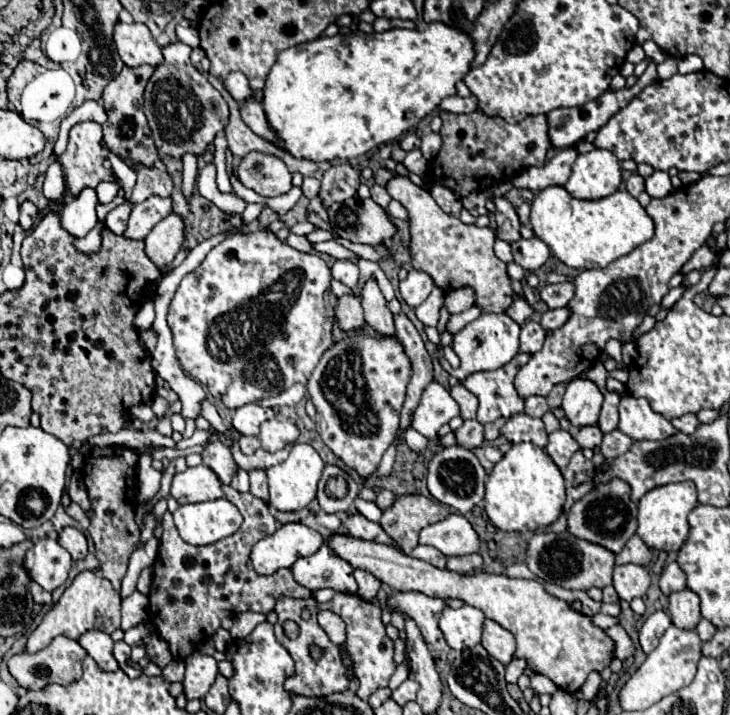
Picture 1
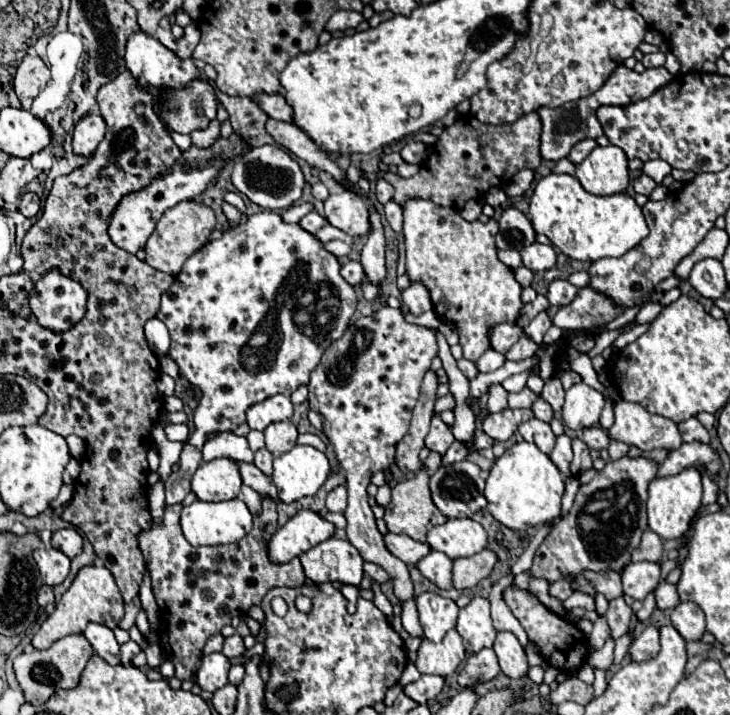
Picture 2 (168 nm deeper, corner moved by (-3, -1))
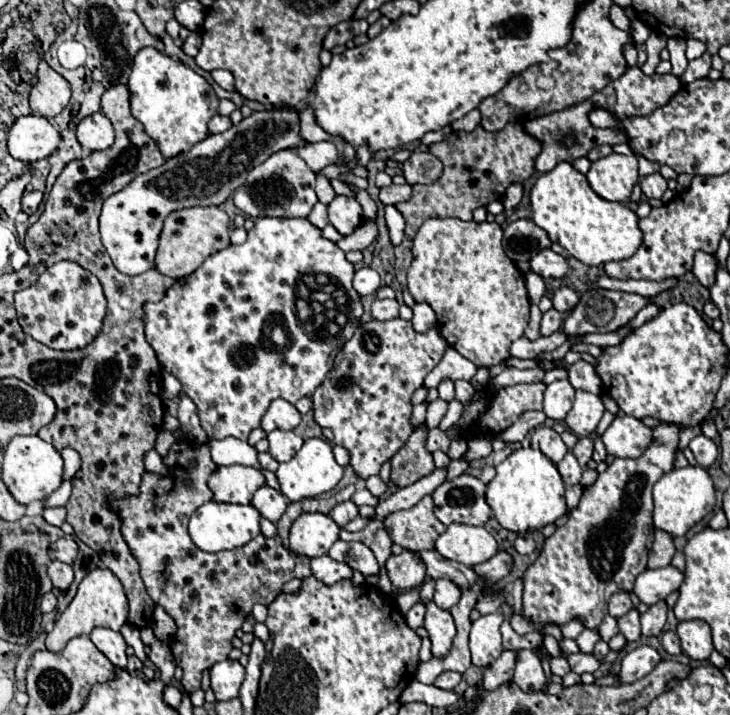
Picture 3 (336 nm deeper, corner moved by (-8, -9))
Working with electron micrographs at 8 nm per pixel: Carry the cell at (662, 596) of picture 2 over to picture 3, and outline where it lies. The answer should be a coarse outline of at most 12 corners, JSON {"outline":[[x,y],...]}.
{"outline":[[666,601],[640,615],[642,635],[660,635],[666,623]]}

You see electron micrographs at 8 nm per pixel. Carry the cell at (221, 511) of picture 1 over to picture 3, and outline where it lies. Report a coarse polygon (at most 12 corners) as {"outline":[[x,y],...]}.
{"outline":[[208,501],[190,517],[206,553],[236,549],[260,533],[254,505]]}

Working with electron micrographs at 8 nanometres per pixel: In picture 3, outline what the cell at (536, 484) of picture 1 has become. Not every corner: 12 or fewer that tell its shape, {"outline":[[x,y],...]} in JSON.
{"outline":[[542,451],[496,467],[486,503],[504,529],[544,529],[568,509]]}

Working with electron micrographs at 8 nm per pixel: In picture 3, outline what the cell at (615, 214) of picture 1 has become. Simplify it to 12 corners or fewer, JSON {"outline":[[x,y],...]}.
{"outline":[[566,161],[530,191],[532,221],[584,265],[628,259],[638,215]]}

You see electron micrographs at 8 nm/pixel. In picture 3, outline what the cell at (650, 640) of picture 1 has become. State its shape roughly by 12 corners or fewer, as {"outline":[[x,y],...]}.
{"outline":[[650,645],[622,659],[620,681],[634,683],[660,663]]}

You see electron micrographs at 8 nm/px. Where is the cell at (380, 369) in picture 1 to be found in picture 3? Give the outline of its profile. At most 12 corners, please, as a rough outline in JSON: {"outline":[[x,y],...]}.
{"outline":[[372,319],[312,395],[360,479],[412,435],[448,341]]}

